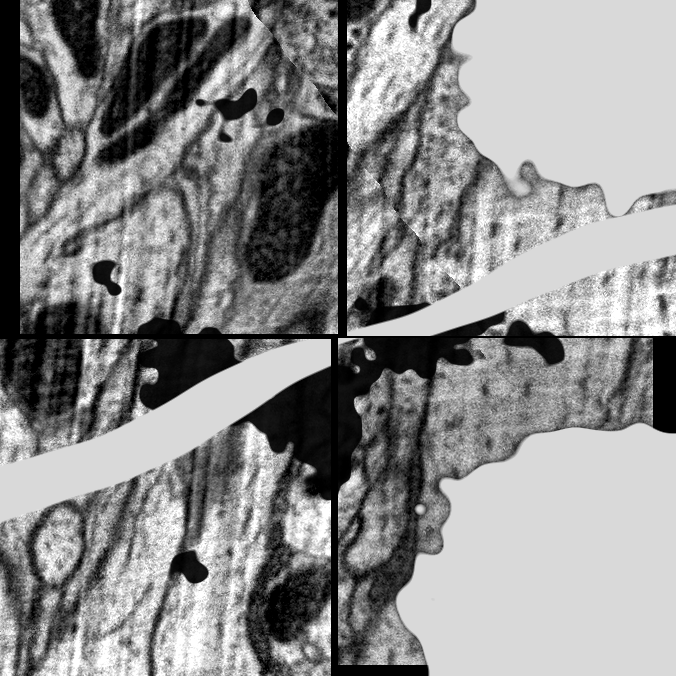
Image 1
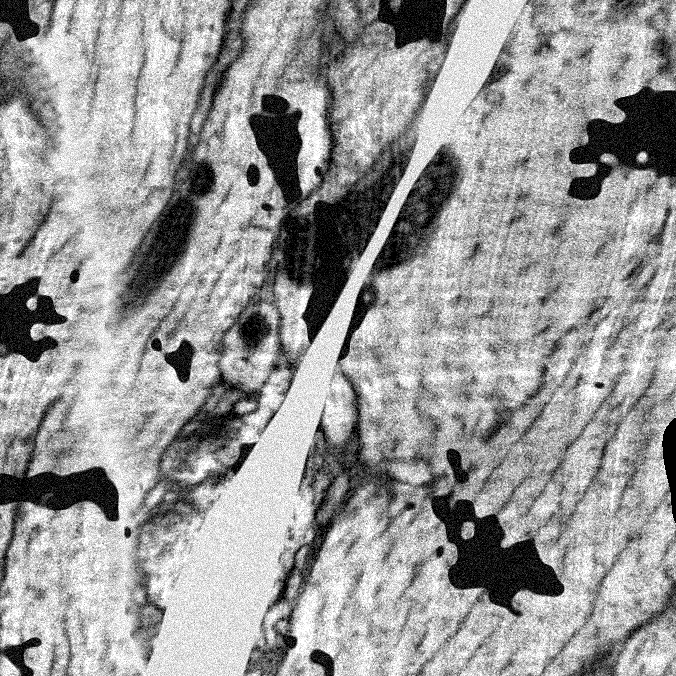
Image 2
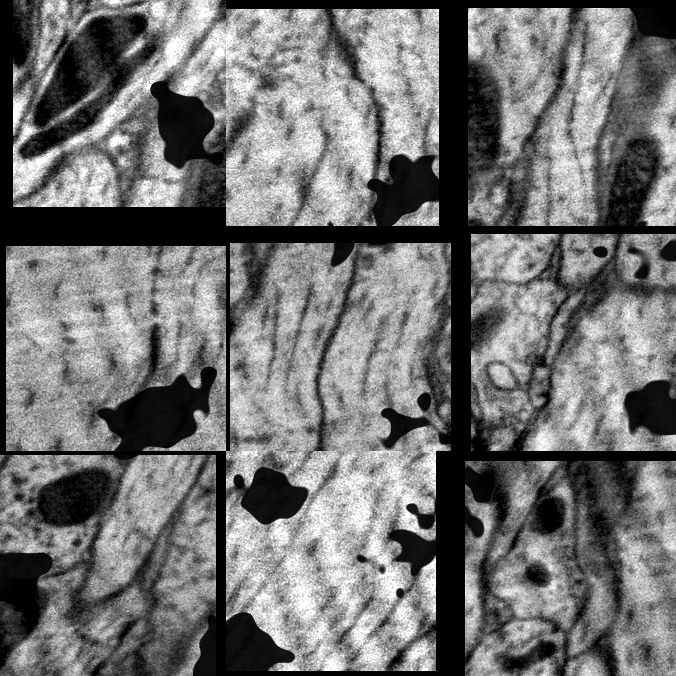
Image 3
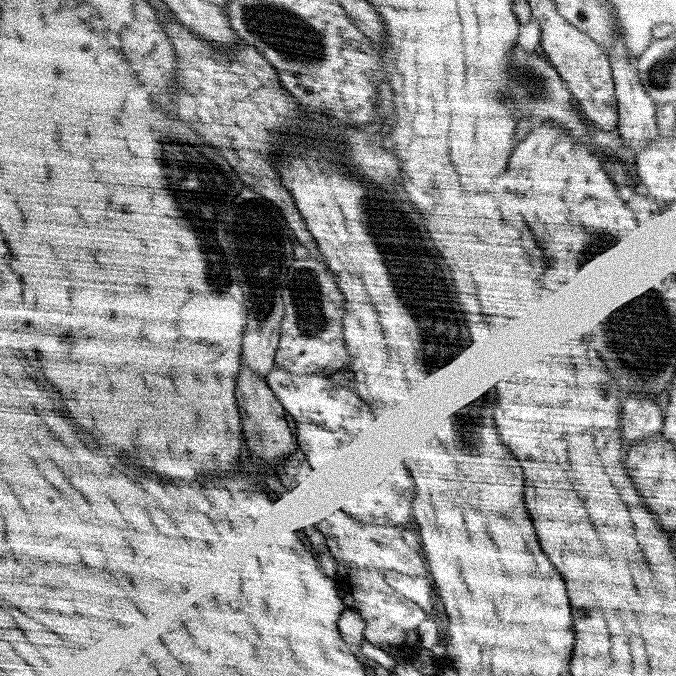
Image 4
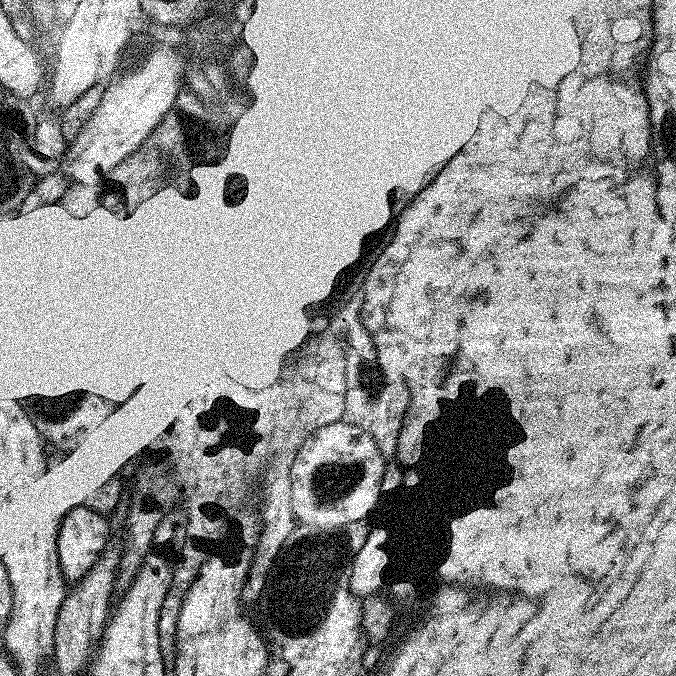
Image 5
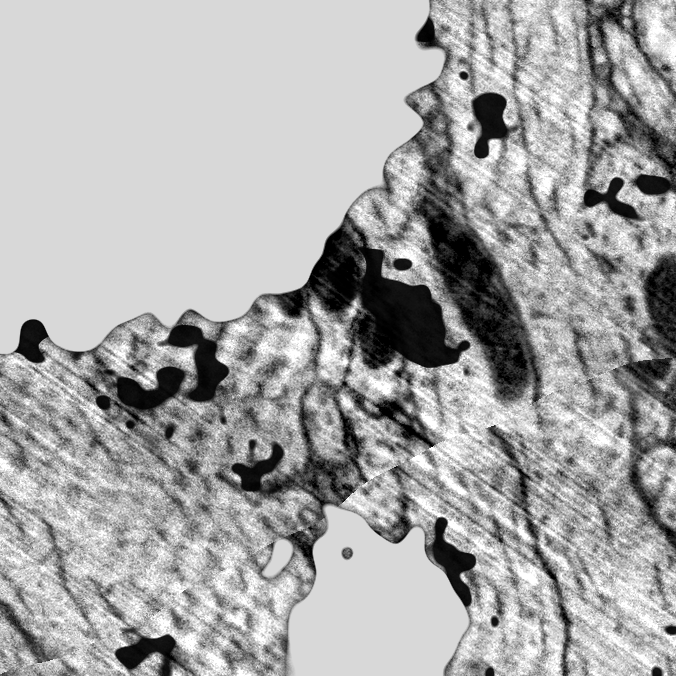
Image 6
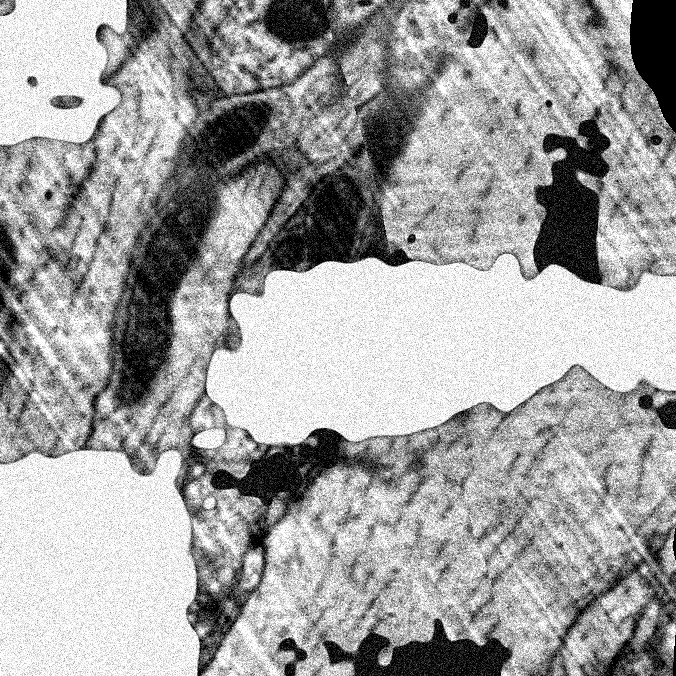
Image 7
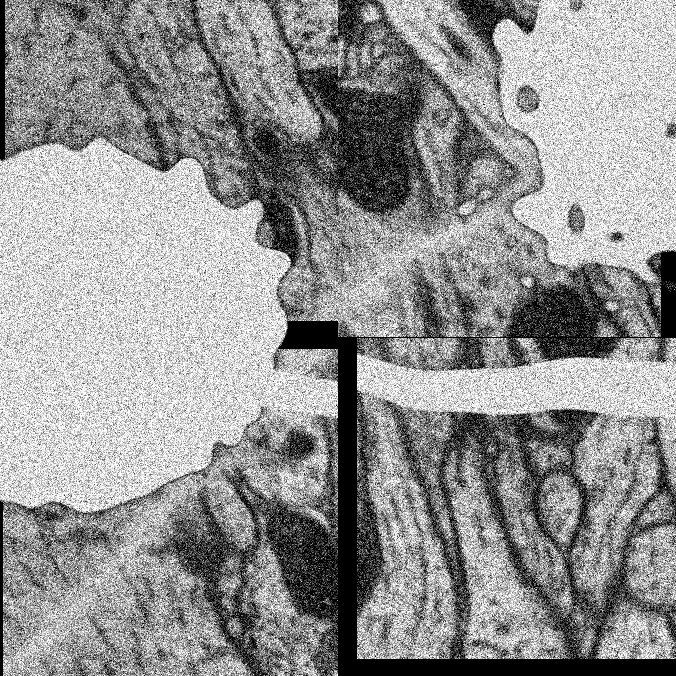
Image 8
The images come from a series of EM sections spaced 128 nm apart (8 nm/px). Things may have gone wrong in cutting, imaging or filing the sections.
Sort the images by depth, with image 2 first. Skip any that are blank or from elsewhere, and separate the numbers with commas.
2, 6, 4, 7, 3, 1, 8, 5

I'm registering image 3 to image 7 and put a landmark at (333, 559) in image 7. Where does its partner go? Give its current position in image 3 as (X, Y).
(617, 369)

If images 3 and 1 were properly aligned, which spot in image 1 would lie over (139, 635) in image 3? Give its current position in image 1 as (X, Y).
(417, 153)

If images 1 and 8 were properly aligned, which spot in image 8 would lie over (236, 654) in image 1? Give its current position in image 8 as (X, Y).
(377, 605)

